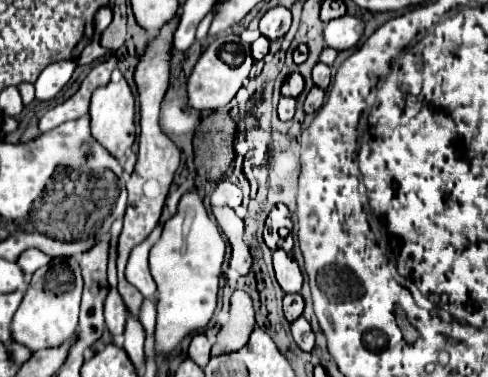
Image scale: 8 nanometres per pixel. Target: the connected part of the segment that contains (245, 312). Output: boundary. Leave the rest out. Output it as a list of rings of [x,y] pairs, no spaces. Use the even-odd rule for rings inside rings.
[[[234,291],[230,297],[230,319],[216,335],[212,355],[224,355],[242,349],[254,331],[254,307],[246,291]]]

